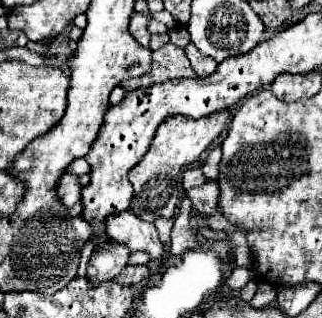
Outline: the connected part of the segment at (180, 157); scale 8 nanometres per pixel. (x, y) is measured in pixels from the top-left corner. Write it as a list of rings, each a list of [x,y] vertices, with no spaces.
[[[229,111],[213,113],[201,119],[187,119],[187,117],[167,117],[157,129],[149,151],[143,159],[129,171],[129,183],[133,185],[133,201],[129,209],[149,209],[149,223],[157,219],[173,219],[177,201],[179,201],[179,179],[181,167],[199,159],[199,155],[213,143],[213,139],[225,129],[225,121]]]

